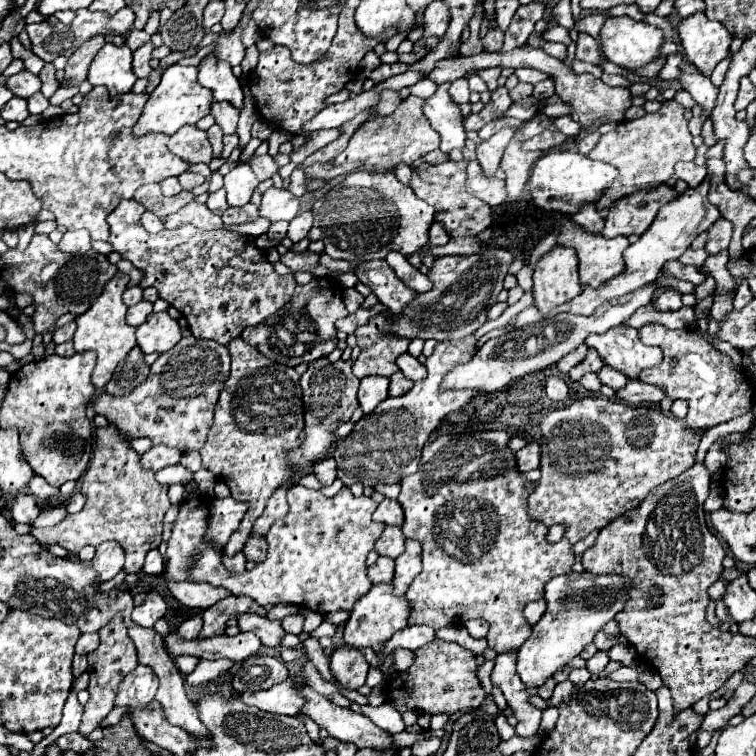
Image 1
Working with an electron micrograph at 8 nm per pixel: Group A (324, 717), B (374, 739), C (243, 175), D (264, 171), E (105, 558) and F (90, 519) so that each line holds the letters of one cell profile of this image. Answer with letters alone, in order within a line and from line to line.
A B
C
D
E
F

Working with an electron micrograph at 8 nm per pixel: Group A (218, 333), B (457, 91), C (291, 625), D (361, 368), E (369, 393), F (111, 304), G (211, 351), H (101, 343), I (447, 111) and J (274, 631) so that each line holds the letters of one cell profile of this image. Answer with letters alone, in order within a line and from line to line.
A
B
C
D
E
F H
G
I
J

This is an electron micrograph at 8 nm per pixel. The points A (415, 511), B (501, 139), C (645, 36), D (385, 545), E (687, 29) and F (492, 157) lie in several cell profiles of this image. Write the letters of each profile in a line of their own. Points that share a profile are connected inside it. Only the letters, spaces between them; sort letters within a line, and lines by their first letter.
A
B F
C
D
E

